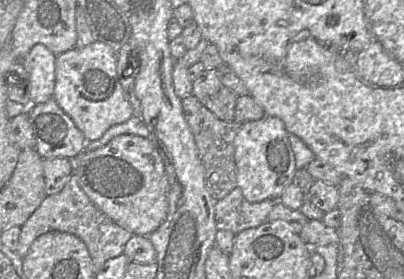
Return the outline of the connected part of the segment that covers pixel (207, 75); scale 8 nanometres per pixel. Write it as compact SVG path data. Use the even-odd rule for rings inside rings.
M216 69L204 70L192 82L192 94L220 120L235 120L237 95L222 84Z

